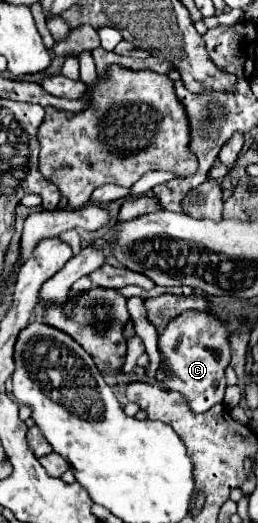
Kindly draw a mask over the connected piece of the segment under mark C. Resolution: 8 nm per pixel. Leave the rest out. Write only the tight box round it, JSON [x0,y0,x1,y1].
[155,311,231,413]

